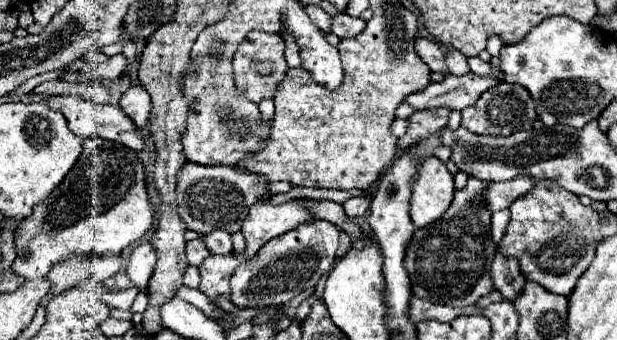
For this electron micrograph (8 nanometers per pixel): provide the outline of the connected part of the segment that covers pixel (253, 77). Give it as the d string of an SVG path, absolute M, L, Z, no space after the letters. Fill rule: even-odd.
M260 30L248 32L244 42L238 46L238 50L234 54L232 66L234 66L236 96L240 96L248 102L254 102L254 104L260 104L262 100L274 100L276 88L288 72L288 64L284 60L284 40L282 40L282 36L280 34L270 34L270 32L260 32ZM260 60L270 60L274 64L274 70L272 70L270 76L262 76L254 70L254 62L260 62Z

